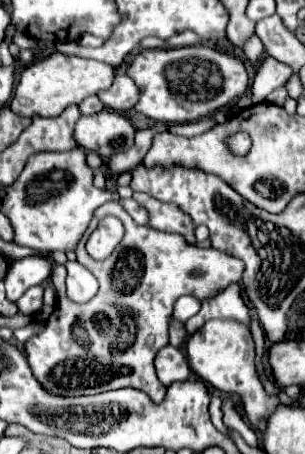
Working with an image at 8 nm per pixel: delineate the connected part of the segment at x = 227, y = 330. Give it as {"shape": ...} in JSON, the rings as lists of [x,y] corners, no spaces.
{"shape":[[[212,319],[208,323],[204,323],[194,335],[188,337],[186,341],[186,359],[190,365],[190,371],[194,375],[198,375],[200,379],[204,379],[208,385],[212,385],[214,389],[222,391],[222,393],[230,393],[230,395],[238,395],[244,403],[244,409],[252,421],[252,425],[262,427],[264,421],[262,417],[266,417],[272,409],[276,409],[279,398],[276,395],[266,395],[262,383],[258,381],[258,377],[254,377],[254,341],[252,341],[252,333],[246,325],[236,323],[236,321],[228,321],[228,319]]]}

